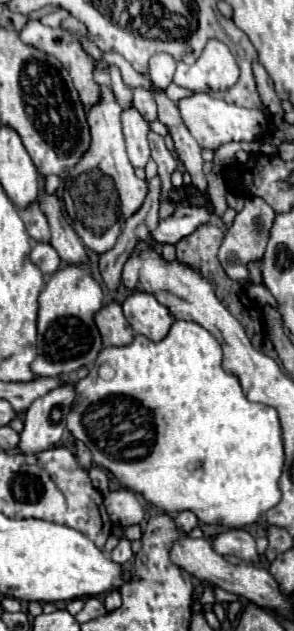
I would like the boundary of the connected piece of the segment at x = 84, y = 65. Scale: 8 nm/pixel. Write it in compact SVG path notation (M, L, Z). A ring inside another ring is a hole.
M30 20L30 22L22 28L22 32L20 32L20 40L26 42L26 44L30 44L30 46L34 46L34 48L38 48L38 50L42 50L42 52L46 52L46 54L56 56L56 58L62 62L62 66L70 72L70 76L72 76L72 80L74 80L74 86L76 86L76 90L80 92L80 100L82 100L84 106L92 106L92 104L96 104L96 102L100 100L100 88L98 88L98 84L94 82L94 78L92 78L94 60L84 52L84 48L80 46L78 38L76 38L72 32L62 30L62 28L44 26L40 20Z

